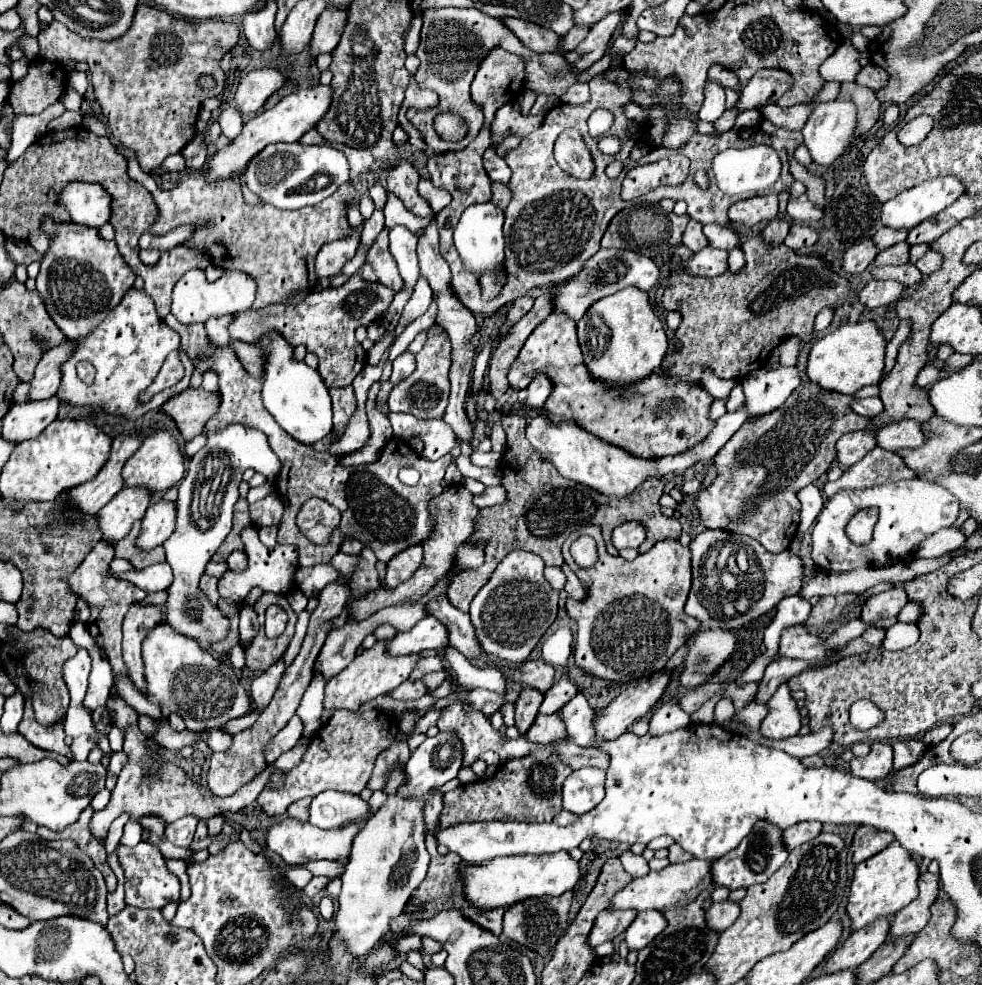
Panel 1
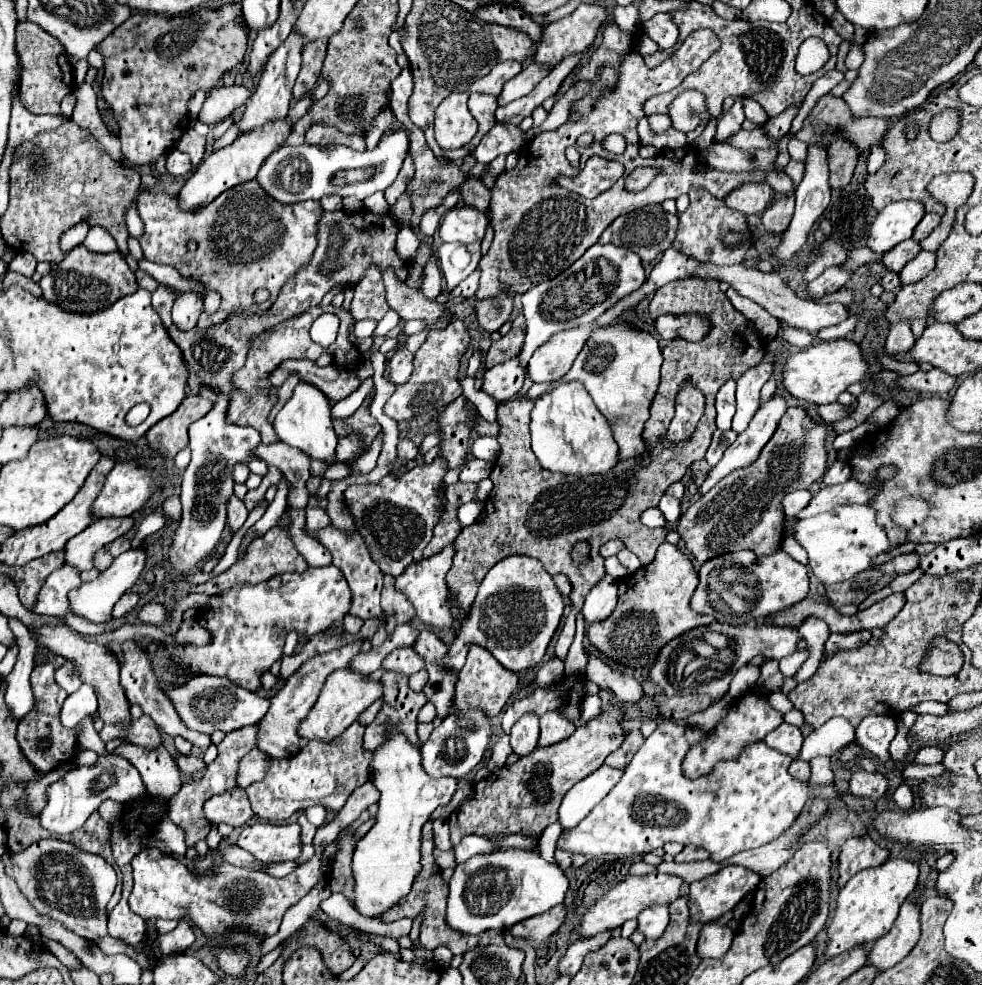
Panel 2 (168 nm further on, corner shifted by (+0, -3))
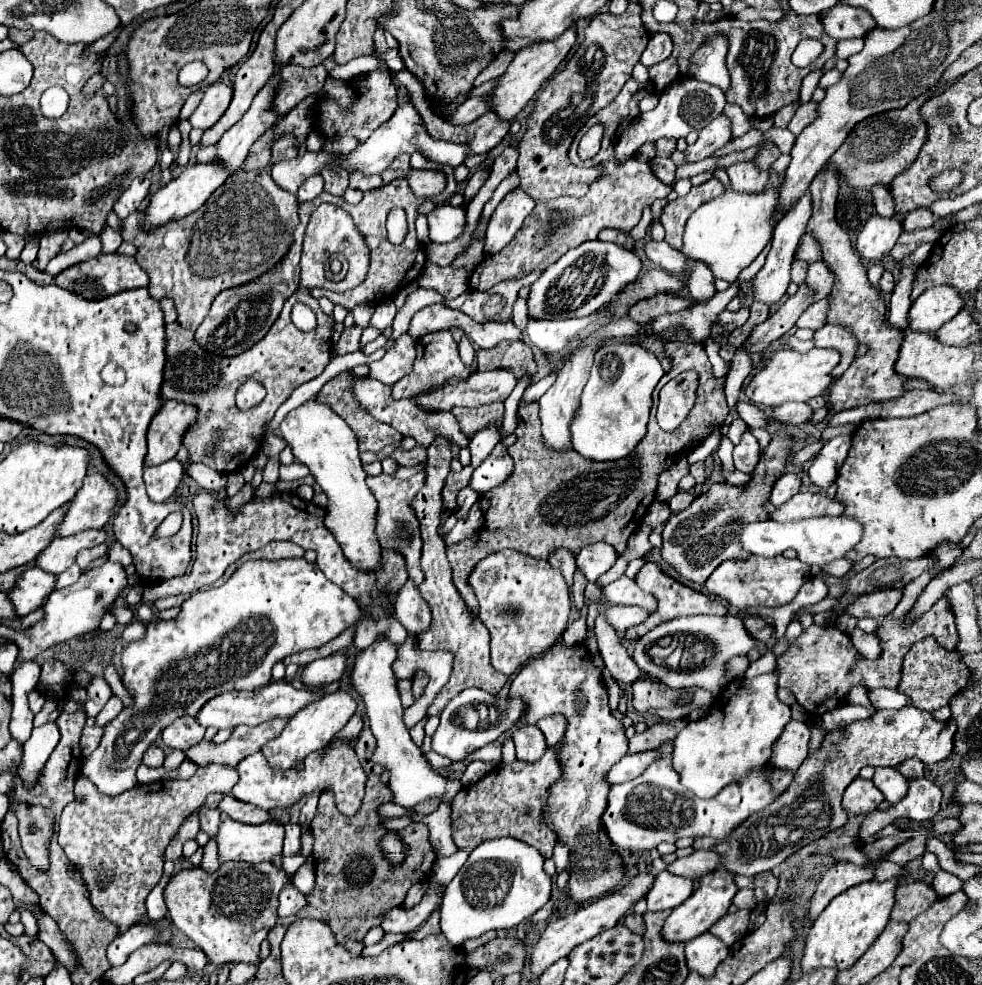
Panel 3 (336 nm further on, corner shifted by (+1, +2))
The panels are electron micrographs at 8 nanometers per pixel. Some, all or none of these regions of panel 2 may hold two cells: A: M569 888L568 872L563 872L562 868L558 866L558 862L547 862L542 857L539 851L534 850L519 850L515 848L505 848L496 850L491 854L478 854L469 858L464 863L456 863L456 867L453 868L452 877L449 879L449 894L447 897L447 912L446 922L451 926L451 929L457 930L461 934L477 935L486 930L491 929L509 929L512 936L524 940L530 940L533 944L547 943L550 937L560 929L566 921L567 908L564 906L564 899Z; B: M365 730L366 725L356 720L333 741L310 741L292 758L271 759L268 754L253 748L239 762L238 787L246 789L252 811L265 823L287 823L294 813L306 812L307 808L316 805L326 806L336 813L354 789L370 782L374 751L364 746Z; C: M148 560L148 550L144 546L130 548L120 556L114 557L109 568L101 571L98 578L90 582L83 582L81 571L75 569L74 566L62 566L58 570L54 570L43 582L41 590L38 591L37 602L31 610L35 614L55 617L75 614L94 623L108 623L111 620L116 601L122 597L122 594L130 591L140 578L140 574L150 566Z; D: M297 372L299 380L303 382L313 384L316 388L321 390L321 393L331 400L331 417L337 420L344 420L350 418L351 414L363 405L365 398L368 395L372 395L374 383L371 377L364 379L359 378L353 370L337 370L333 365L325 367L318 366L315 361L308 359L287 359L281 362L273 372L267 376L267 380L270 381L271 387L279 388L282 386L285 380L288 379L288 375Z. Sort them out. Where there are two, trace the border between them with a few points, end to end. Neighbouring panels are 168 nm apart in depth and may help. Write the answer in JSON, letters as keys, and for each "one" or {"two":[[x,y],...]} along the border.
{"A":{"two":[[563,903],[556,904],[545,912],[518,921],[508,928]]},"B":{"two":[[271,759],[265,775],[245,788]]},"C":{"two":[[83,582],[72,589],[68,595],[69,606],[75,613]]},"D":{"two":[[363,381],[347,396],[332,404]]}}

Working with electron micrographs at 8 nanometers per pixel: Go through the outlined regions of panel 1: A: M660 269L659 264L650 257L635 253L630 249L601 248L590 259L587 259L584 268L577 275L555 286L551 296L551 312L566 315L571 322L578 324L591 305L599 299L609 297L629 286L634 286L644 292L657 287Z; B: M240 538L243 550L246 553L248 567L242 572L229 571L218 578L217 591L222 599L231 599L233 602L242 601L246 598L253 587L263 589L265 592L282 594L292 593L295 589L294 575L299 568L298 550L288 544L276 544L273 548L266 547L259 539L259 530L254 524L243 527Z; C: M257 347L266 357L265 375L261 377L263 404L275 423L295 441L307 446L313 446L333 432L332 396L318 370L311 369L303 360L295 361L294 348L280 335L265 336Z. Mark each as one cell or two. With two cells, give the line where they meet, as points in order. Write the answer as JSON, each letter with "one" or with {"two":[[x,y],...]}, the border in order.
{"A":"one","B":"one","C":"one"}

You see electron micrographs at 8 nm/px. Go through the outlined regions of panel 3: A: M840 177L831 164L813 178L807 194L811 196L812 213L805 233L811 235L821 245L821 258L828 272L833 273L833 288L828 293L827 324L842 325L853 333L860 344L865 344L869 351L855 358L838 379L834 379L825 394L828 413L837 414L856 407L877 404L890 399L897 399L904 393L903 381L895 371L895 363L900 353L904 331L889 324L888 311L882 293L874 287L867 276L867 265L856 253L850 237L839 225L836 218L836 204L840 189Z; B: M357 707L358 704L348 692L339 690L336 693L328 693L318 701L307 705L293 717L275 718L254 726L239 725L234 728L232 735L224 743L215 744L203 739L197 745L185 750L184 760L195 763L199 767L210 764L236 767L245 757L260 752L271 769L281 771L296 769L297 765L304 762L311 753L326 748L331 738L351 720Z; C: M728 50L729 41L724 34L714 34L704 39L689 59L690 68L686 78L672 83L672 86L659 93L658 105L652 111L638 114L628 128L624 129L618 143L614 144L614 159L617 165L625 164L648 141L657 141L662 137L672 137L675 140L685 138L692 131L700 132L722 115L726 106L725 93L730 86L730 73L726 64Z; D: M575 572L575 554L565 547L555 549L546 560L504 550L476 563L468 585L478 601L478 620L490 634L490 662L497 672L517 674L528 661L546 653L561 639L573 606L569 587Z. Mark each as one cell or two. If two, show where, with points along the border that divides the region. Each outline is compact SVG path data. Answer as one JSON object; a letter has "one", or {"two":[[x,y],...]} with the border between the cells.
{"A":"one","B":{"two":[[289,718],[280,732],[269,740],[260,751]]},"C":{"two":[[686,78],[689,77],[715,84],[724,93]]},"D":{"two":[[545,560],[560,571],[564,581],[569,586]]}}

